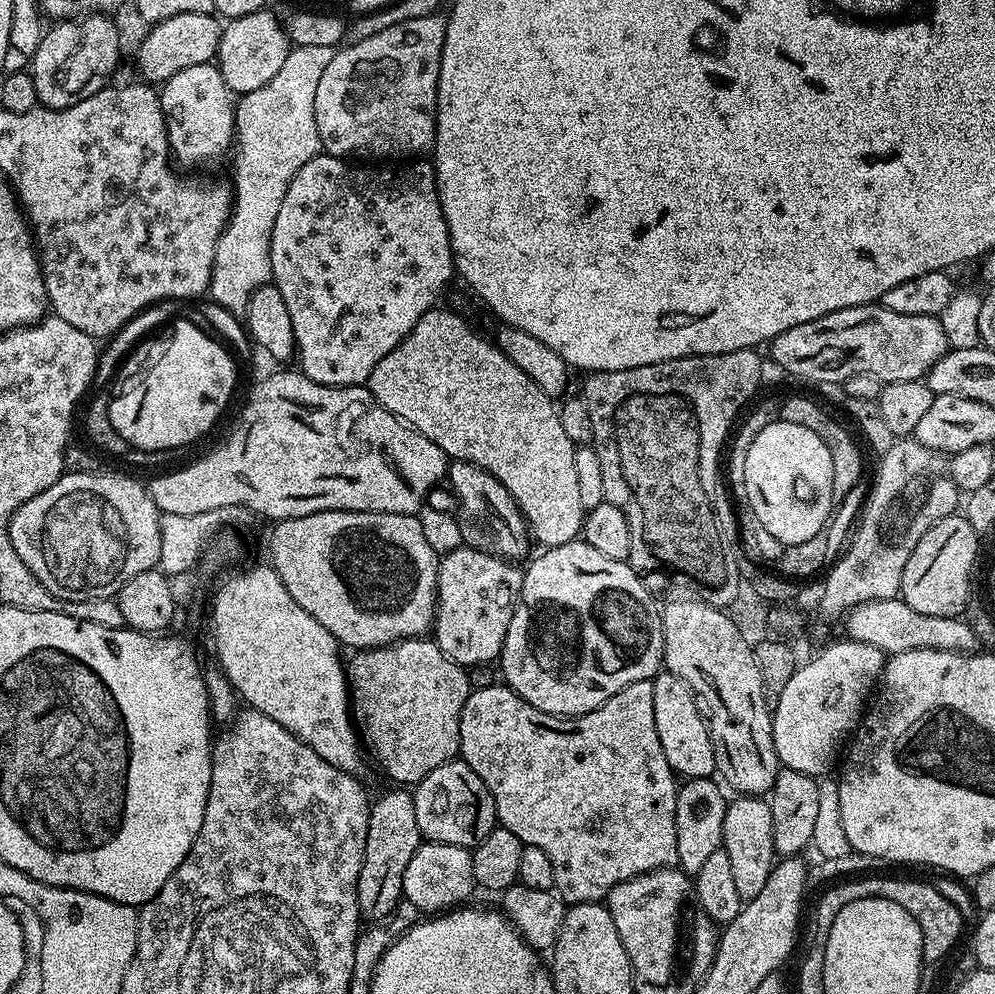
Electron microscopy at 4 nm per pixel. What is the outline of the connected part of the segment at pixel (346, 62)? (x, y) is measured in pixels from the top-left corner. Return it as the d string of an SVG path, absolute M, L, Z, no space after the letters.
M435 14L428 17L412 18L409 21L404 21L401 24L390 26L388 30L382 31L380 34L375 34L371 38L363 39L357 45L350 45L348 47L341 47L339 50L333 51L330 58L330 66L326 66L326 70L322 73L322 79L318 81L318 91L314 93L314 122L318 122L318 138L320 139L320 147L329 156L339 156L341 158L355 158L360 162L396 162L399 156L408 156L404 158L416 158L424 151L431 149L436 142L436 103L438 102L438 74L442 66L442 46L446 42L446 20L443 15Z

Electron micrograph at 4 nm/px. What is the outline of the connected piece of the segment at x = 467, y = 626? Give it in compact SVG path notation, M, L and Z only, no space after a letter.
M461 546L440 556L434 639L456 664L491 665L499 657L506 630L510 630L510 618L520 598L524 573L519 567L516 569L513 561L499 554L468 547Z

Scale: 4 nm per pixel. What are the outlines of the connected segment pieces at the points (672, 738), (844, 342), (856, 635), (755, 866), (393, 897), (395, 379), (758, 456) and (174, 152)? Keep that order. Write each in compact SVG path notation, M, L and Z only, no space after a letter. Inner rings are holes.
M661 670L652 680L654 686L654 726L658 730L658 742L662 742L662 754L670 762L677 777L703 780L716 772L714 746L708 733L708 721L700 710L696 695L682 678Z
M879 303L863 304L846 310L838 310L818 318L814 322L802 322L770 342L772 360L784 372L797 376L800 380L813 380L816 384L843 385L854 374L874 374L884 384L910 382L927 377L928 371L948 353L948 339L939 319L922 314L894 314Z
M899 598L895 600L871 600L851 608L843 617L847 639L870 642L878 646L888 656L897 656L906 650L942 650L943 652L962 652L972 654L978 645L974 630L970 630L967 620L960 616L938 618L938 614L922 614L906 606Z
M737 795L729 803L722 826L723 852L730 857L730 874L738 890L741 901L747 902L758 898L766 878L770 878L772 865L776 863L774 846L774 826L772 825L772 806L767 799L759 796Z
M392 786L389 792L371 801L366 830L366 854L358 874L358 906L365 921L387 921L392 911L399 906L404 894L402 874L406 874L406 866L410 858L414 858L421 843L418 818L414 818L414 798L407 787Z
M437 306L431 308L426 314L422 314L422 318L418 318L412 333L398 346L394 346L394 350L390 350L390 354L386 354L386 358L382 358L378 366L374 366L366 387L371 390L372 397L375 398L377 404L382 405L387 412L397 416L399 420L403 420L409 428L415 428L417 432L430 438L430 442L434 442L434 446L441 448L445 456L452 460L470 462L486 470L494 478L498 478L502 486L506 486L506 490L514 498L514 502L520 508L520 513L524 515L524 522L528 525L531 539L535 543L537 540L540 546L553 548L575 540L581 535L585 511L578 494L578 474L574 471L574 454L577 445L573 444L570 438L566 438L566 433L562 430L559 407L554 403L553 397L538 390L538 386L534 386L534 382L530 382L530 378L526 378L526 374L522 374L522 370L518 370L518 366L514 366L514 362L510 362L510 358L506 358L506 354L502 354L502 350L496 347L491 339L483 340L478 333L472 332L471 326L458 313L451 312L443 306Z
M770 422L750 442L746 452L744 486L747 507L783 545L809 541L828 527L834 497L834 466L826 442L798 422Z
M215 63L186 66L159 89L160 105L166 122L168 151L181 169L196 168L216 160L231 149L236 135L234 94L226 86ZM184 167L184 168L183 168Z

